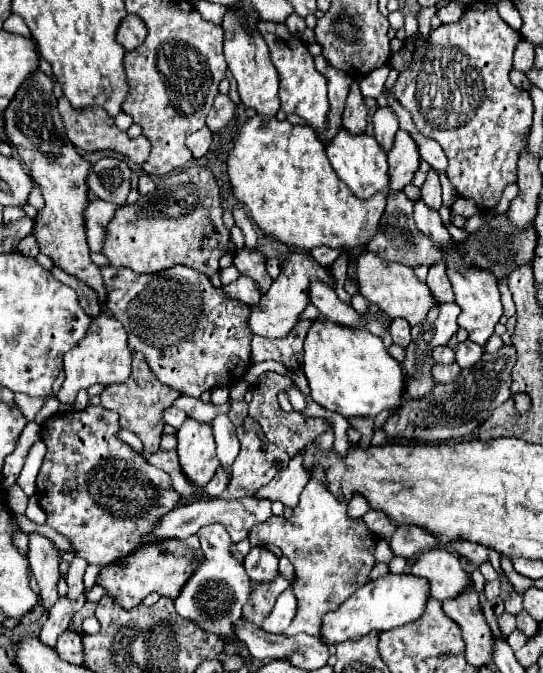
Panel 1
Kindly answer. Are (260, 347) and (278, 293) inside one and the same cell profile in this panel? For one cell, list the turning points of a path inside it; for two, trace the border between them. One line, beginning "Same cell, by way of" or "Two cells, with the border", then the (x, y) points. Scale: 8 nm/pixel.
Two cells, with the border (254, 335), (268, 339), (281, 339), (290, 334), (296, 323), (300, 321)

